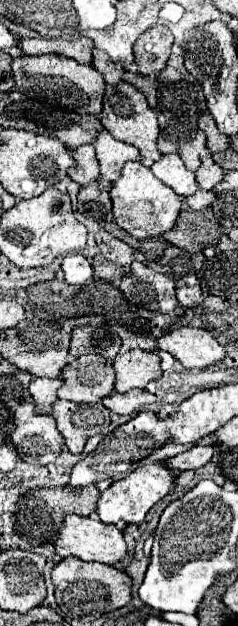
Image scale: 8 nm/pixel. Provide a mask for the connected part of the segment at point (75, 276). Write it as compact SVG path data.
M74 252L74 254L66 254L64 256L64 260L62 260L62 270L64 270L64 280L68 282L68 284L86 284L86 280L92 276L92 262L86 258L86 256L82 256L82 254L78 254L78 252Z

